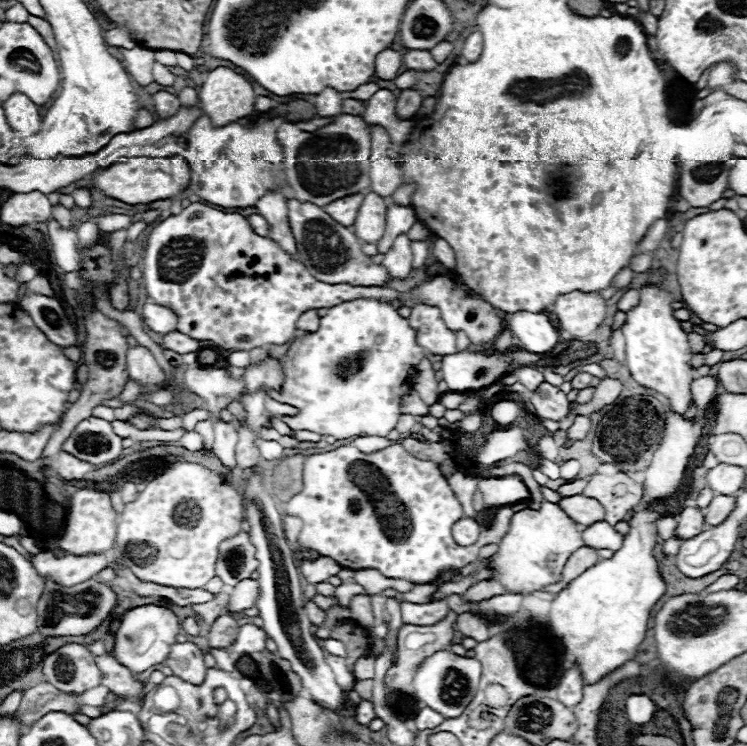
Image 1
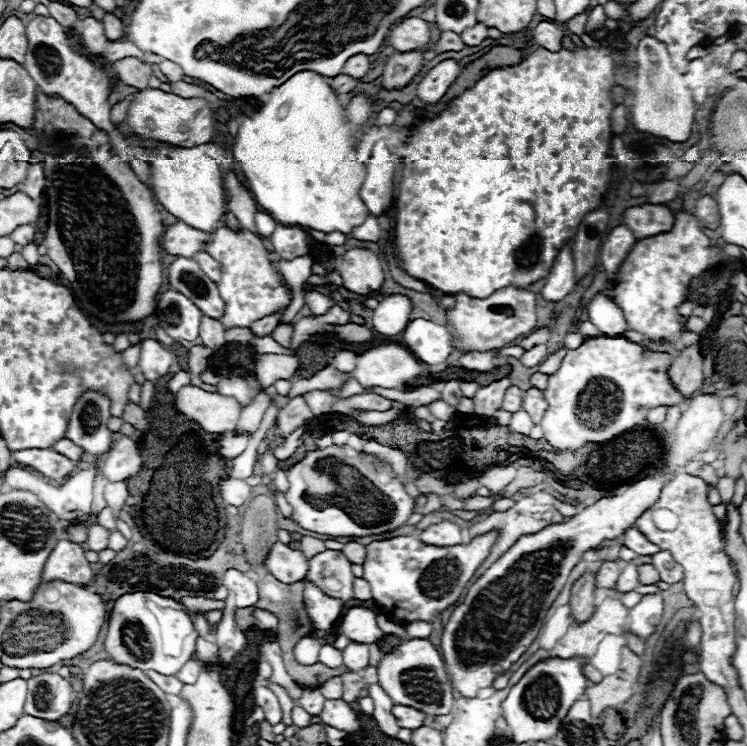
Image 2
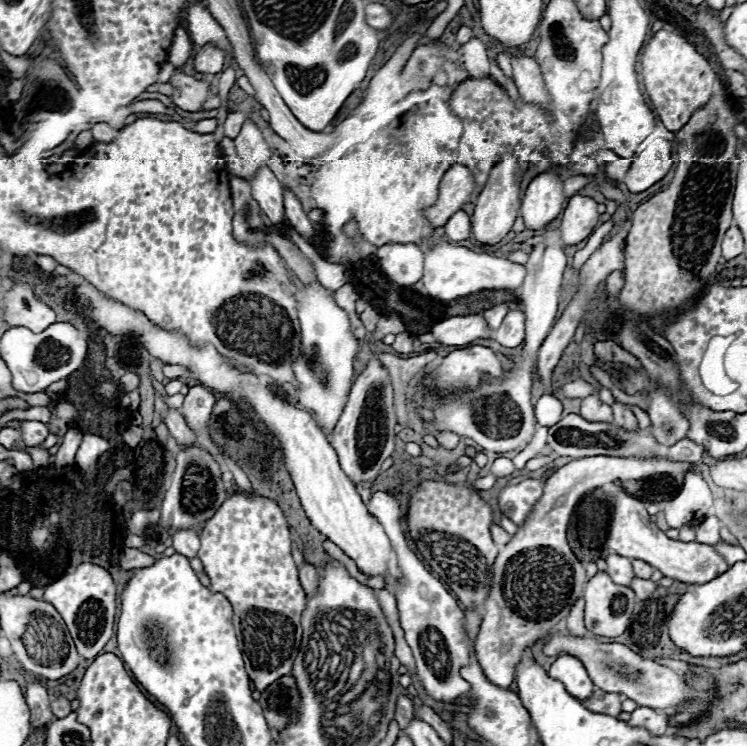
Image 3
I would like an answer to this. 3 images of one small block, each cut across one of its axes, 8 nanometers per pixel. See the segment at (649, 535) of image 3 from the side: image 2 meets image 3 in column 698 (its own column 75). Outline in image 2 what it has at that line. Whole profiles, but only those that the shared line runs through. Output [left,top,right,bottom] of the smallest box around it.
[42,540,94,586]

